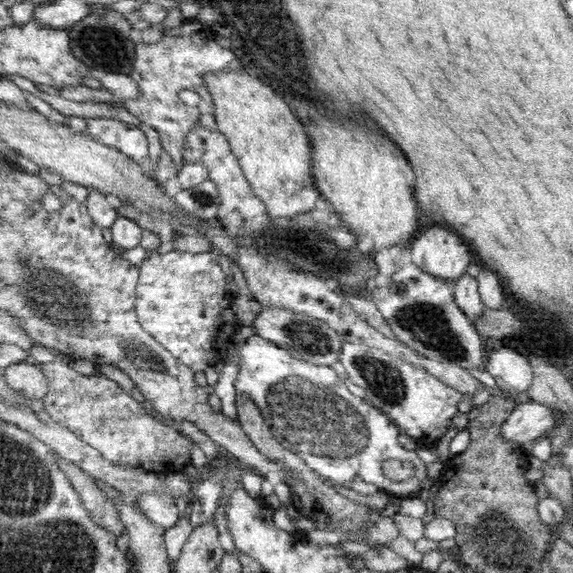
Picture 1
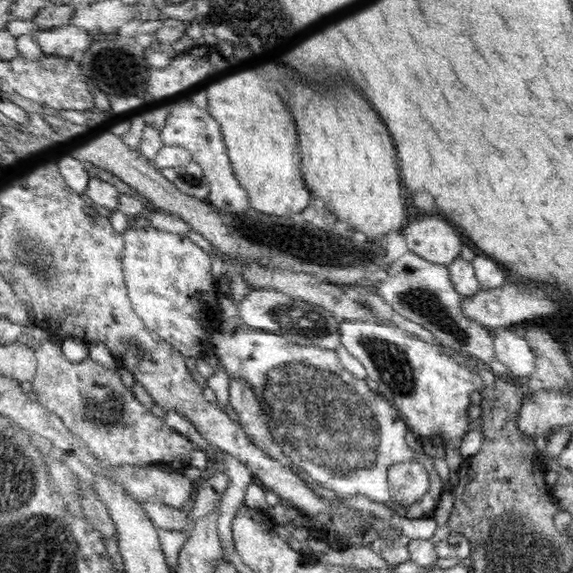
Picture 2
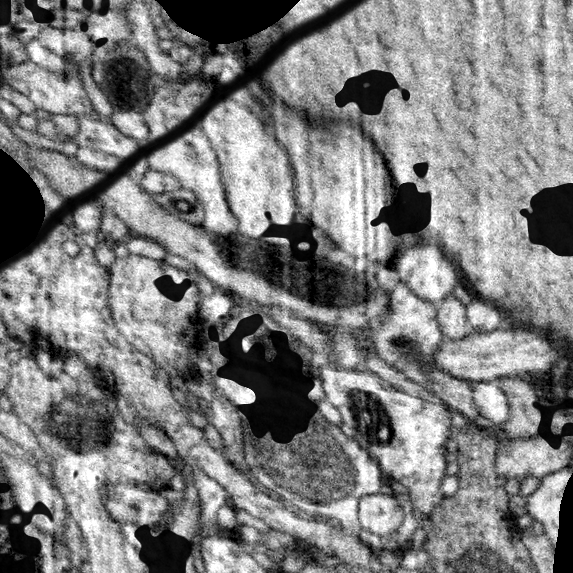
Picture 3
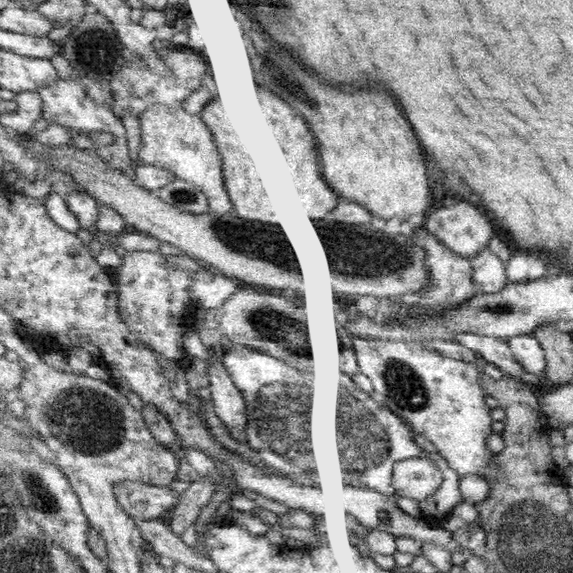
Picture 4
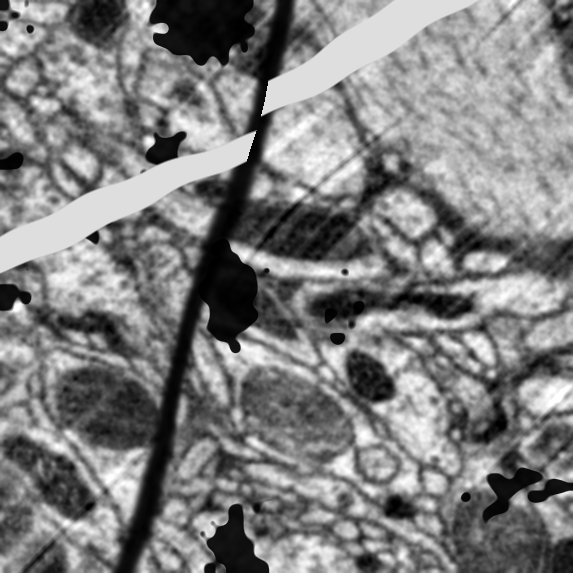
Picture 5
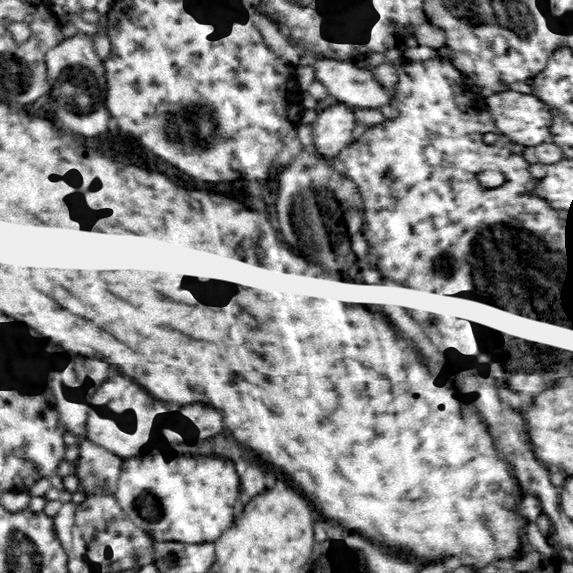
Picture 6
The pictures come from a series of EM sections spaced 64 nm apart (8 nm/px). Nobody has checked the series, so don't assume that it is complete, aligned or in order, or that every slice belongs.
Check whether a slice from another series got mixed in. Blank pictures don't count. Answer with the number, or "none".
6

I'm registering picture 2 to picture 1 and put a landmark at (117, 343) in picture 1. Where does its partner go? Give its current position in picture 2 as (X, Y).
(106, 324)

